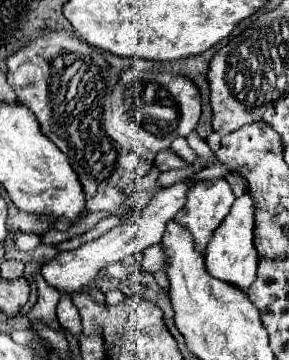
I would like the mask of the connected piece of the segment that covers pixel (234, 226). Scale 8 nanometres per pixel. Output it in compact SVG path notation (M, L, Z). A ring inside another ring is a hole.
M248 194L240 196L234 202L232 210L228 212L228 218L224 218L224 222L218 226L216 234L212 236L212 242L208 242L206 246L206 270L214 278L230 282L240 290L248 290L250 284L256 280L258 258L254 248L254 226L256 226L254 214L256 214L256 204L252 202L252 198Z

